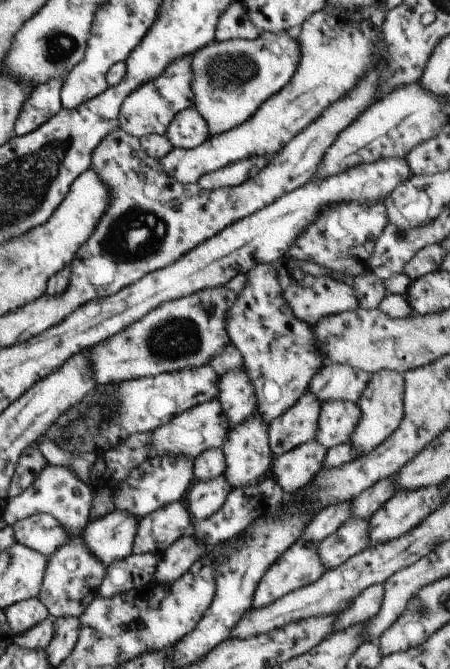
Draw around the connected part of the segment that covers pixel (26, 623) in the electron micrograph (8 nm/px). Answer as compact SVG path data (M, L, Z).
M32 597L16 604L12 604L5 610L8 626L12 628L14 635L26 632L28 628L40 624L51 615L48 608L40 602L38 597Z

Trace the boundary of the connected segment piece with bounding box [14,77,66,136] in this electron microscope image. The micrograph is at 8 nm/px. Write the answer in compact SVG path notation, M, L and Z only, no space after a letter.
M66 77L50 78L46 84L34 87L16 118L14 135L22 136L32 132L61 111L61 88L64 80Z

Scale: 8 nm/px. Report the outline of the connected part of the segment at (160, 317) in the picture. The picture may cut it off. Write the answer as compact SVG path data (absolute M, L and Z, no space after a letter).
M224 286L205 288L190 296L160 304L122 332L90 347L90 370L96 387L151 377L183 368L209 365L231 340L226 330L226 312L238 294Z

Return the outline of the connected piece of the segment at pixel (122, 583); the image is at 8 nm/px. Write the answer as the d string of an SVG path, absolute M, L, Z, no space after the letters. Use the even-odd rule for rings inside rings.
M131 553L124 560L118 560L106 567L106 576L99 588L99 595L112 598L120 592L139 589L152 582L160 555L154 553Z

